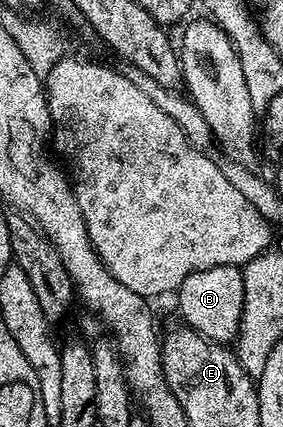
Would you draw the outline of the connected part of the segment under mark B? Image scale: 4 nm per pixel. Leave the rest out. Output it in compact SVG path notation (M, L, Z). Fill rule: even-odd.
M237 265L206 268L192 272L176 292L183 321L189 328L216 344L233 342L240 331L242 307L245 301L243 270Z

